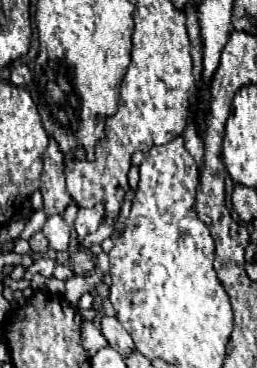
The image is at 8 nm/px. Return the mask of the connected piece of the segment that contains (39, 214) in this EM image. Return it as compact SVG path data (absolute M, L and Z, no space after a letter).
M36 209L32 215L36 215L36 217L30 217L30 221L26 223L26 227L24 227L24 231L18 235L18 239L30 239L30 235L34 233L34 231L40 231L42 227L44 227L44 223L46 223L46 211L44 209Z

